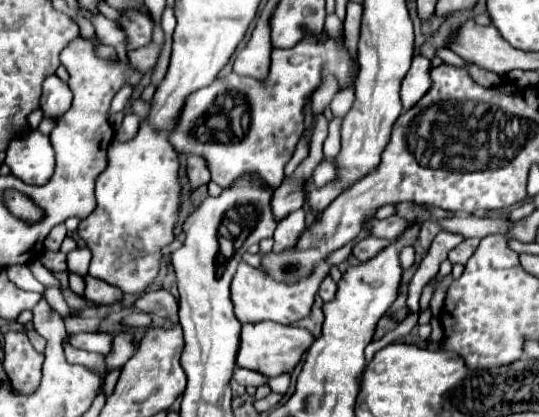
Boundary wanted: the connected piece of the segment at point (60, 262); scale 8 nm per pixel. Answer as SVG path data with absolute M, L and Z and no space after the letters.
M44 252L40 256L40 262L52 272L66 270L66 254L64 252Z

